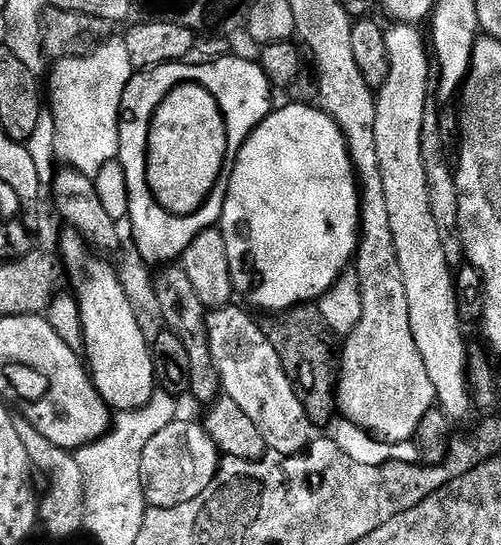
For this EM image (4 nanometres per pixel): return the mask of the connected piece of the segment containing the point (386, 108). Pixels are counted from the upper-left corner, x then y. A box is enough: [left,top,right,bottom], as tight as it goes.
[375,23,475,423]

